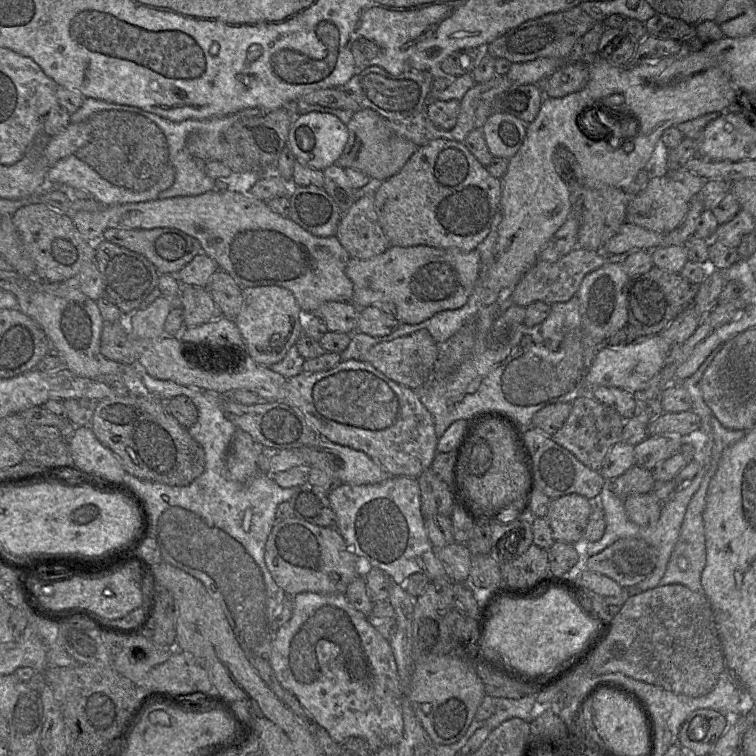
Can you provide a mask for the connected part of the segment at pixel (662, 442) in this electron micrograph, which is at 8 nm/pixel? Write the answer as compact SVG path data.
M675 435L647 436L634 448L635 465L652 471L679 452L682 443L682 438Z

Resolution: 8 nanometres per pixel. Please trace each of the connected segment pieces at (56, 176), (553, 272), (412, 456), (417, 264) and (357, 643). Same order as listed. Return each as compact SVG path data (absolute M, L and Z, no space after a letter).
M75 154L69 155L59 160L54 166L50 167L46 176L46 182L49 185L64 184L73 189L85 190L93 196L102 206L113 206L127 203L138 203L158 198L159 193L170 188L175 180L175 170L170 164L163 172L158 182L144 192L135 192L121 187L117 187L103 179L88 164L81 161Z
M576 247L555 262L538 261L510 291L510 299L514 305L526 307L542 301L548 304L569 301L579 290L583 278L590 272L606 263L623 263L627 254L605 254L602 251L590 251Z
M352 359L352 360L347 360L347 361L341 361L335 367L328 369L328 370L324 370L324 371L311 372L311 373L305 373L302 371L298 375L287 379L286 384L285 384L285 398L283 399L283 401L277 401L277 402L284 402L284 403L290 405L291 407L293 407L298 412L300 412L304 416L304 418L308 422L308 424L311 425L319 433L321 438L323 438L327 441L330 441L332 443L340 444L343 446L348 446L352 449L363 451L369 457L371 457L386 473L388 473L389 476L405 476L405 477L409 477L409 478L417 478L422 472L424 472L425 470L430 468L430 466L433 462L433 459L436 456L436 450L437 450L436 446L437 446L438 439L437 439L436 433L435 433L434 420L433 420L431 413L421 403L421 401L417 395L417 392L411 388L408 388L404 385L401 385L395 381L390 380L384 374L382 374L380 371L378 371L376 368L374 368L371 364L369 364L365 361Z
M426 245L411 247L390 246L370 259L350 258L345 273L353 283L351 303L362 309L383 302L393 302L396 319L401 324L418 324L438 312L461 308L466 304L480 275L481 259L477 250L464 252L457 249L434 248Z
M303 592L293 596L293 611L290 620L282 625L275 633L269 663L280 682L280 685L292 693L310 713L319 727L325 729L330 737L338 744L352 737L364 738L372 747L372 751L377 751L386 746L396 746L403 735L403 715L402 715L402 690L400 686L397 665L389 640L385 639L369 621L369 618L356 610L348 601L345 593L319 594Z

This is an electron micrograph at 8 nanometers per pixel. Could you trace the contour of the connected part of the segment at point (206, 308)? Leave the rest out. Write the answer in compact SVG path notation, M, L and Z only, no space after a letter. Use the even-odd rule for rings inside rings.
M181 286L184 326L196 327L220 317L220 310L206 288Z

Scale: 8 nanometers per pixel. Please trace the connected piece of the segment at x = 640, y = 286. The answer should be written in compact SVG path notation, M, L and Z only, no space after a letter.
M655 266L644 274L631 277L627 289L627 323L609 336L604 345L609 347L625 346L659 334L683 311L693 307L698 286L687 281L680 273L662 270Z

